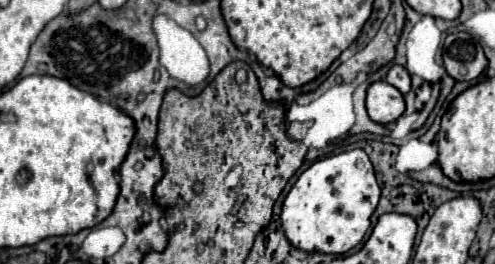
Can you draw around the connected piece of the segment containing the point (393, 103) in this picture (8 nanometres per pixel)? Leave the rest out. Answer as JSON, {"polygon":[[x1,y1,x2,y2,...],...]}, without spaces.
{"polygon":[[372,82,366,90,366,108,368,116,378,124,396,122,404,112,404,98,388,82]]}

